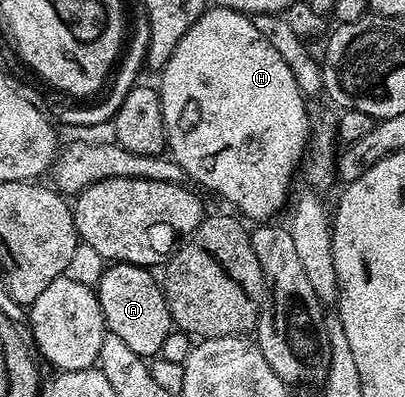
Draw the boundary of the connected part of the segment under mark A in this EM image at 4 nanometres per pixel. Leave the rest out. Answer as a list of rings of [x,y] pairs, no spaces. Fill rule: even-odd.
[[[112,263],[107,268],[100,277],[100,285],[95,286],[107,332],[118,335],[118,339],[122,339],[122,343],[139,357],[155,358],[162,343],[166,343],[166,335],[174,329],[163,288],[143,265]]]

